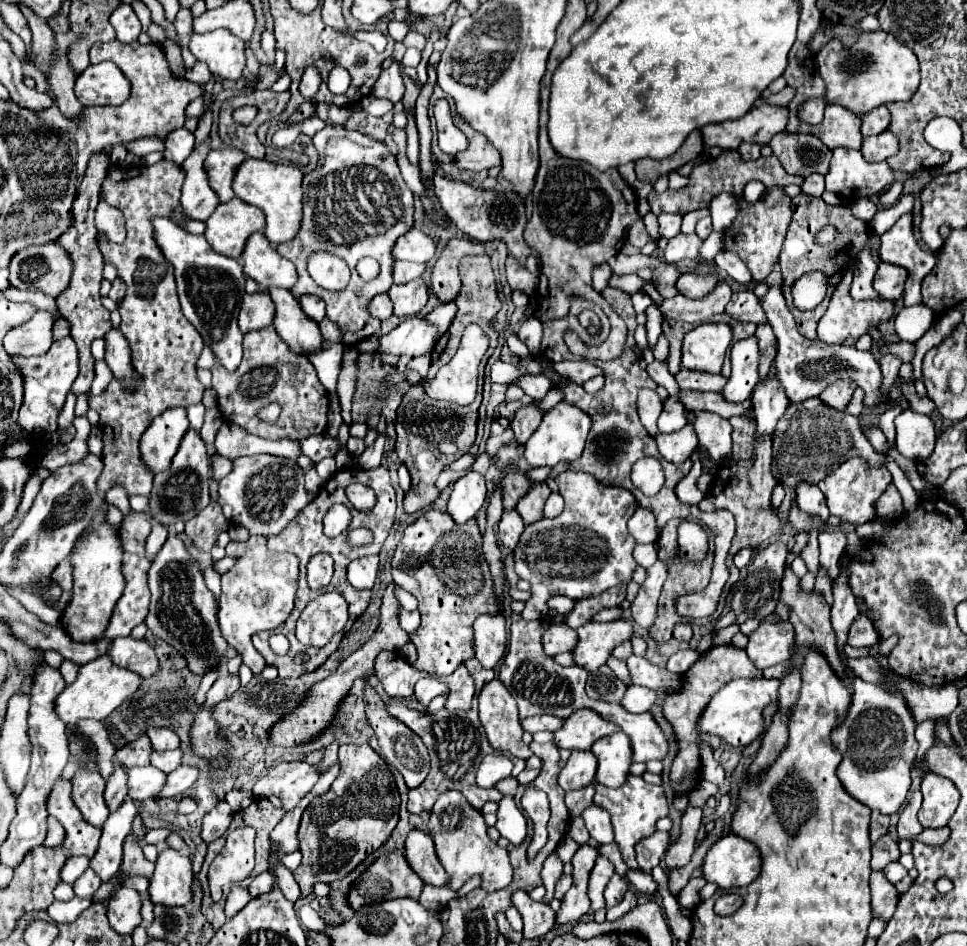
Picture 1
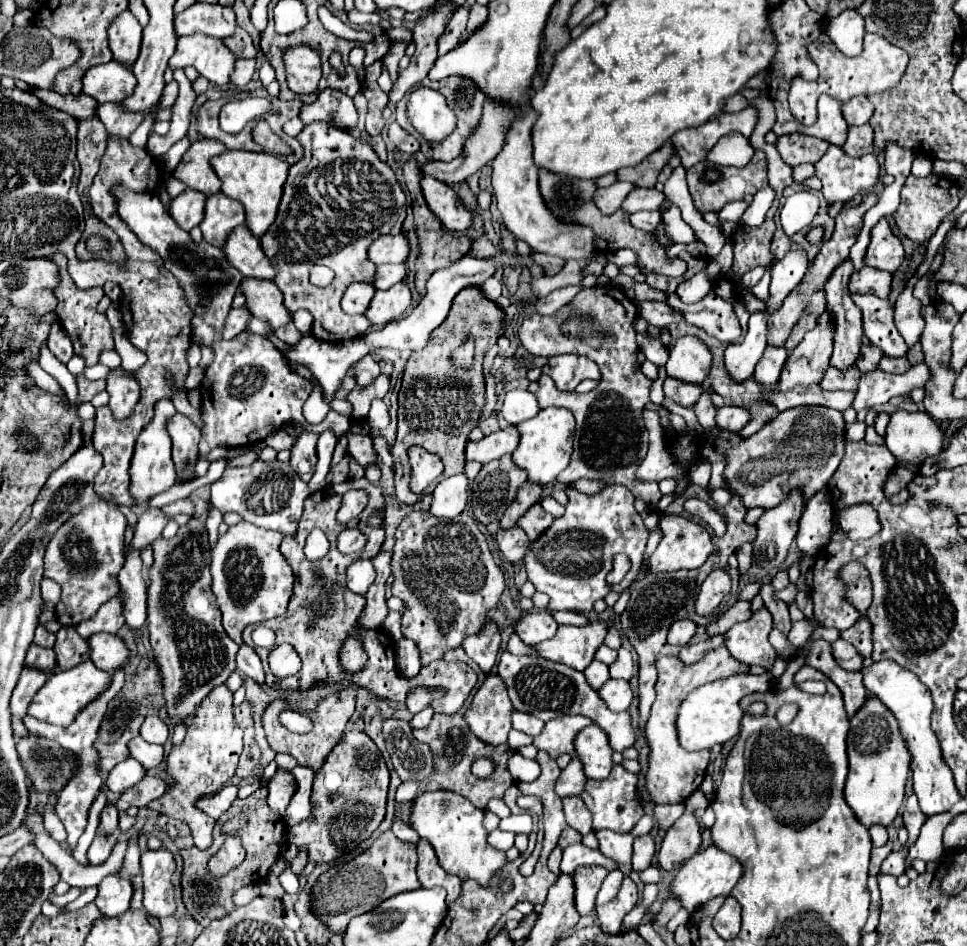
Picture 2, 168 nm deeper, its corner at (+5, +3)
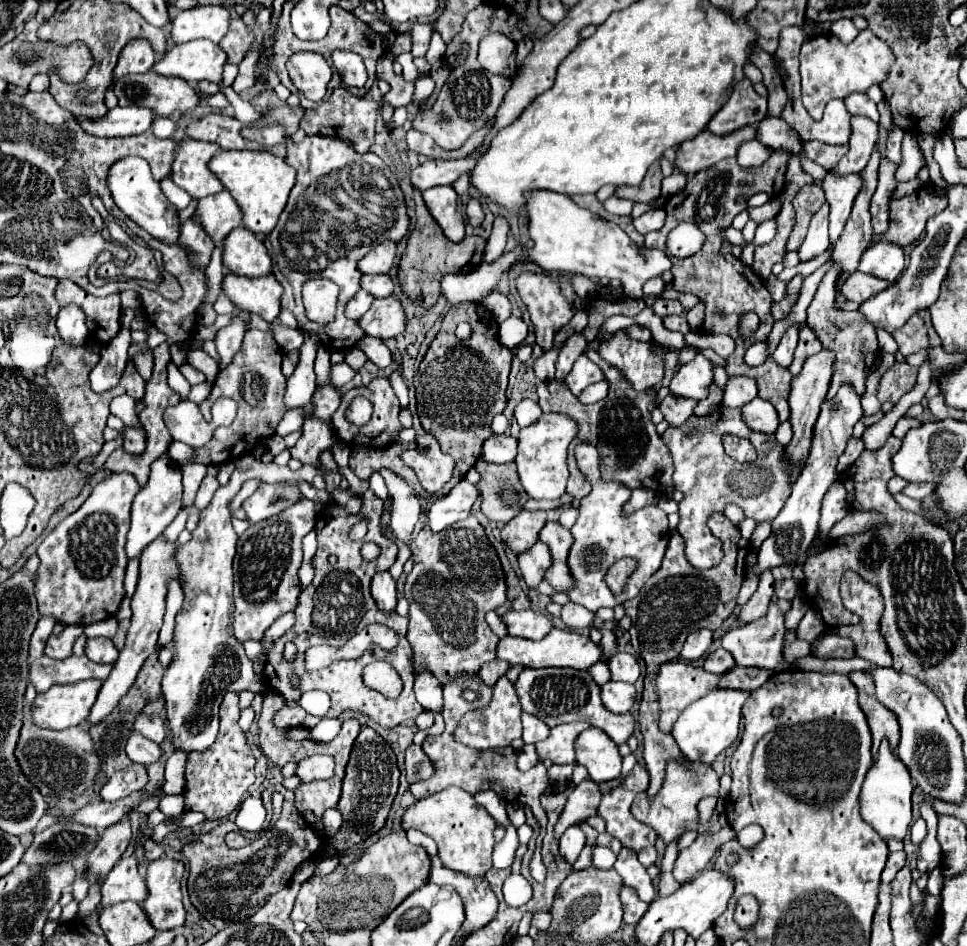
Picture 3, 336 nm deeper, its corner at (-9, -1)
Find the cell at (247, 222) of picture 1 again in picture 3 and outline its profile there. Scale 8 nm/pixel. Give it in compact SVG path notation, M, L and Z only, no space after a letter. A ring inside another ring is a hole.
M227 190L207 196L199 200L199 206L195 210L197 220L203 224L207 234L213 238L215 244L223 244L227 234L243 224L243 212L237 206L235 198L227 194Z

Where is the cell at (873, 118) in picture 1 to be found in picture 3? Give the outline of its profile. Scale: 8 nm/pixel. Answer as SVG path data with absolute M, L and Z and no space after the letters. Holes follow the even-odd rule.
M851 94L851 96L847 96L845 106L847 106L849 114L853 114L853 116L865 116L865 118L871 118L873 122L879 120L877 106L875 106L873 100L869 100L867 94Z

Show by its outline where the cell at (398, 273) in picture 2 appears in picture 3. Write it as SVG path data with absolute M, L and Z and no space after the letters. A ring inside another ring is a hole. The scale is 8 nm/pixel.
M365 274L363 276L363 288L373 294L375 298L387 298L395 292L395 280L389 274Z

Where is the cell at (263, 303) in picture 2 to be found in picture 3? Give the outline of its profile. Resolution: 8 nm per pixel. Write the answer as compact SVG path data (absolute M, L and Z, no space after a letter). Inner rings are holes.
M227 274L223 278L223 290L235 302L237 310L249 310L267 322L275 322L281 312L283 286L275 276L243 278L237 274Z

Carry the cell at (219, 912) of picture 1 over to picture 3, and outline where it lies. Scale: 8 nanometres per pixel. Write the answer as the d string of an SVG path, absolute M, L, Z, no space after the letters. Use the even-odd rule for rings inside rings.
M285 788L281 790L285 794L281 818L249 846L239 850L227 848L225 835L230 831L243 831L234 822L227 821L225 825L221 823L211 832L199 836L199 840L185 844L181 850L191 864L187 882L189 898L199 914L203 914L203 918L207 918L217 930L235 922L247 922L271 894L283 890L291 882L291 876L301 862L311 860L311 856L321 850L323 840L317 838L313 828L295 808L293 792Z

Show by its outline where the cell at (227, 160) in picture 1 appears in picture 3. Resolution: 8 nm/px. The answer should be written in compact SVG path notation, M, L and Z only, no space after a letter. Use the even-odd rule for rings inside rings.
M187 140L177 146L177 158L173 160L173 182L189 192L193 198L205 198L223 190L223 184L211 174L207 162L221 148L211 142Z

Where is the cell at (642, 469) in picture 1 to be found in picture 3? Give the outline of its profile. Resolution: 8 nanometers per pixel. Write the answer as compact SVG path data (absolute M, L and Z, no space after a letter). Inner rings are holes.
M719 406L713 414L705 418L691 416L683 426L667 428L663 432L663 442L671 450L675 462L675 488L685 494L679 502L677 532L681 532L681 538L685 542L687 562L699 570L715 568L723 558L723 548L720 547L719 541L711 541L711 530L707 528L707 518L711 512L723 512L725 502L735 502L743 508L747 518L765 522L773 520L781 512L783 504L791 494L793 482L787 478L791 466L787 466L785 448L777 442L773 434L767 436L749 430L741 420L739 408L731 410ZM727 432L751 440L757 450L757 460L753 464L737 464L725 454L721 446L721 436Z

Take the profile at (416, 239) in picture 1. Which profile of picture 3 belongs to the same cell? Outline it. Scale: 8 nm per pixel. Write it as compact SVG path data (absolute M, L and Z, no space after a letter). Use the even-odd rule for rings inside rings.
M381 242L359 262L359 270L363 270L363 274L387 274L393 266L395 254L397 242Z

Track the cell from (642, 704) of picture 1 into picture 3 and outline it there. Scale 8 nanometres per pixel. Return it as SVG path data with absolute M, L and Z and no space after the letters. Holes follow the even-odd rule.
M607 682L607 686L601 686L601 700L607 710L625 714L635 704L635 686L627 682Z

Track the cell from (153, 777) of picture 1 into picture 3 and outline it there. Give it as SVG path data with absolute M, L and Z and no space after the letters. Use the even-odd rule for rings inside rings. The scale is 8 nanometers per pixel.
M129 764L127 768L115 772L109 782L101 788L101 798L107 802L115 802L125 798L127 794L145 788L147 784L147 768L139 764Z

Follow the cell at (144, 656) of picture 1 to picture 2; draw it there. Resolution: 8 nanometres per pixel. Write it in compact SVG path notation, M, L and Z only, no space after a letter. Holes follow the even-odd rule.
M93 634L87 638L89 644L89 658L91 662L105 672L115 672L117 668L123 668L127 664L129 658L129 650L125 646L125 642L115 636L115 634Z

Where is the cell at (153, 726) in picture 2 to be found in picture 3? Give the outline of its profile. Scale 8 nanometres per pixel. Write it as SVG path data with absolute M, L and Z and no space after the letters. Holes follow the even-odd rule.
M139 714L135 718L135 730L141 732L145 738L149 738L155 744L163 744L167 738L167 730L165 730L165 722L161 716L145 716Z

